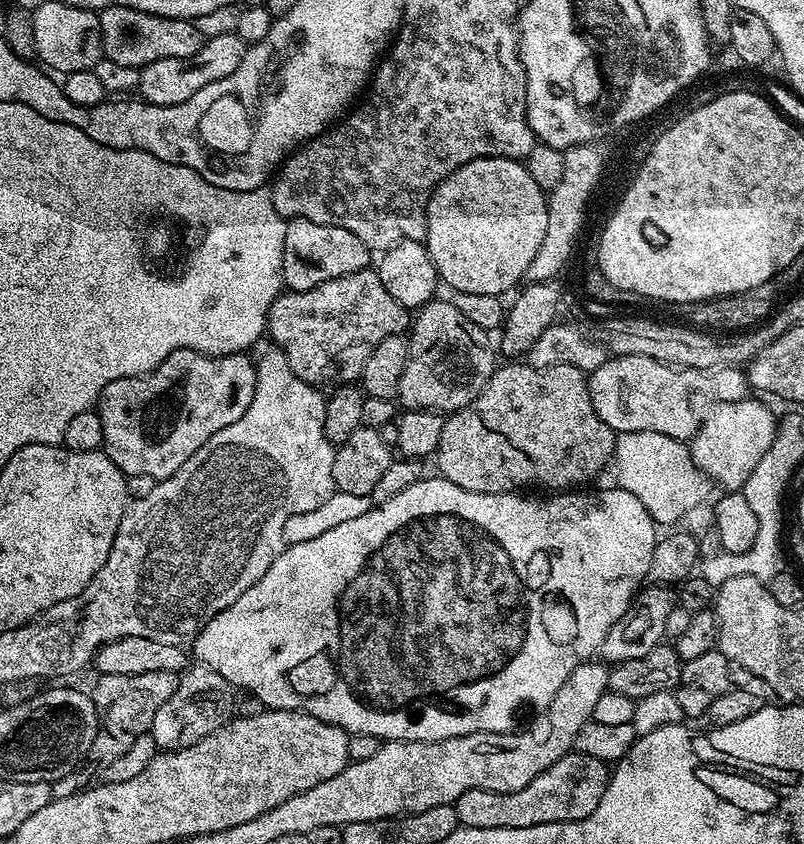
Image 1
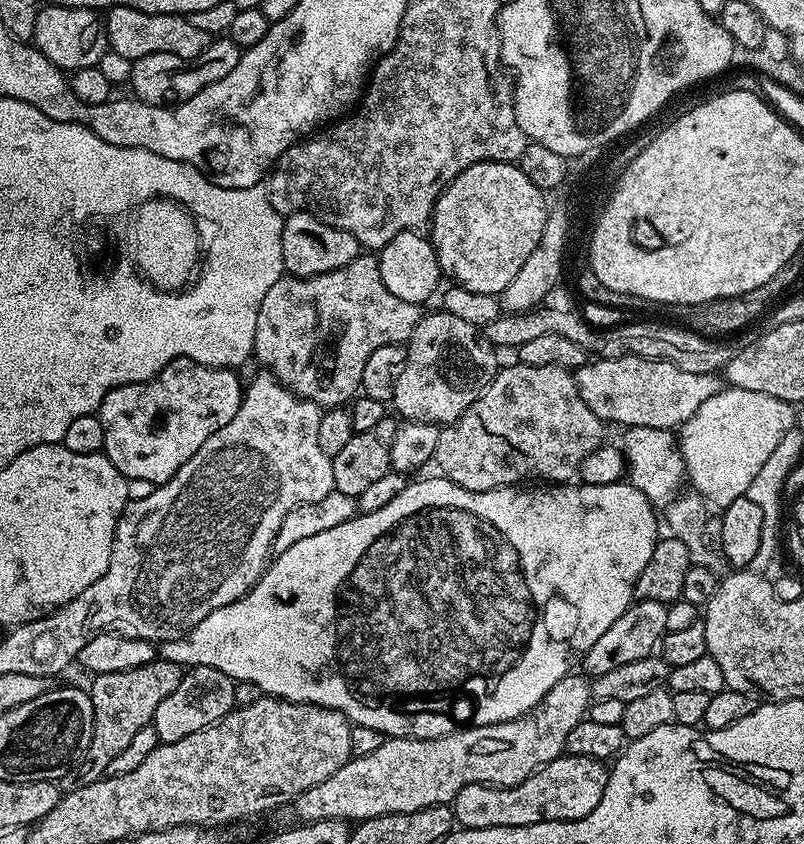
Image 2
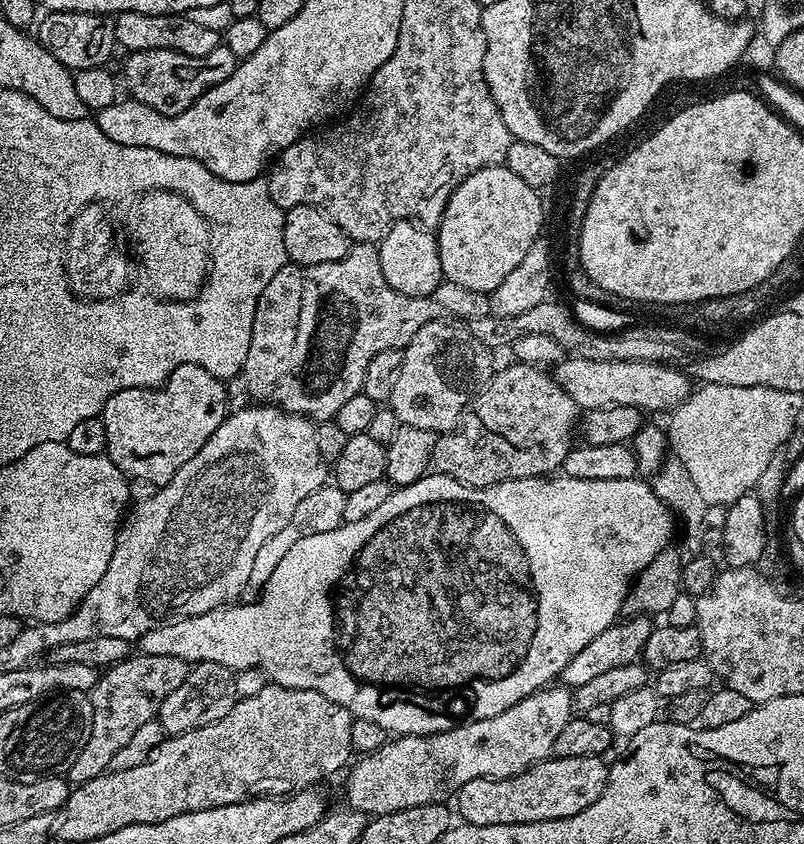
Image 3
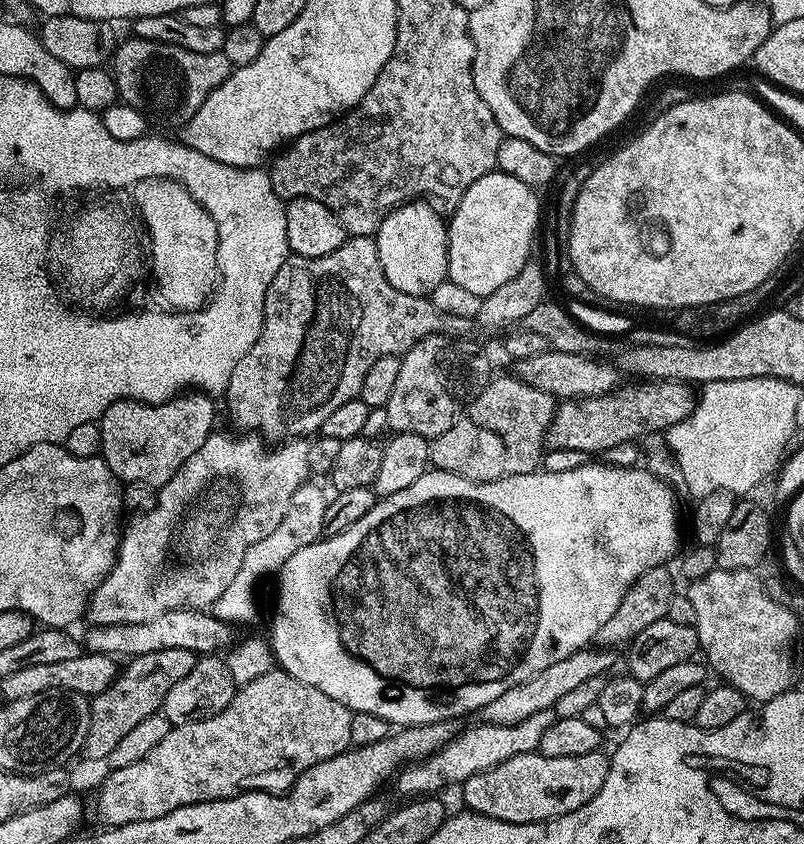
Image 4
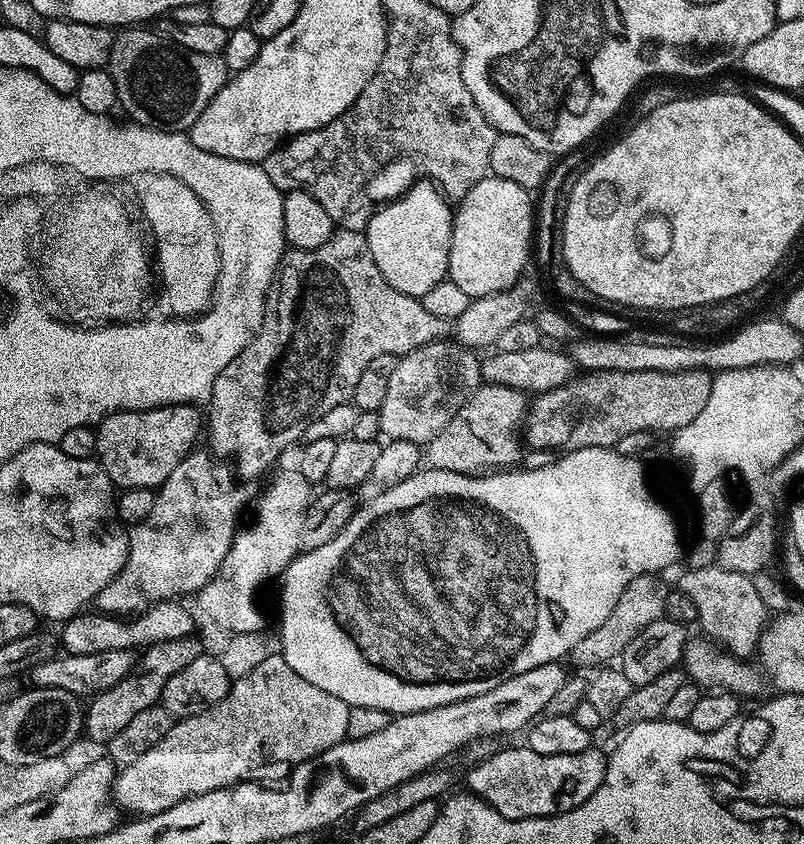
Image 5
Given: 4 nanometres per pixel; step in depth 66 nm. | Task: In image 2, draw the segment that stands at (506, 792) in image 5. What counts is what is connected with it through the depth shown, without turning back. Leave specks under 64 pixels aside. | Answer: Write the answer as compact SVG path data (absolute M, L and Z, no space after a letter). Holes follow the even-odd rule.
M559 756L554 762L542 766L530 778L518 782L514 786L496 788L493 784L467 784L458 790L450 805L456 822L460 828L493 828L494 826L530 826L538 822L562 822L586 818L594 806L602 798L602 790L606 790L609 769L605 761L586 758L585 756Z

